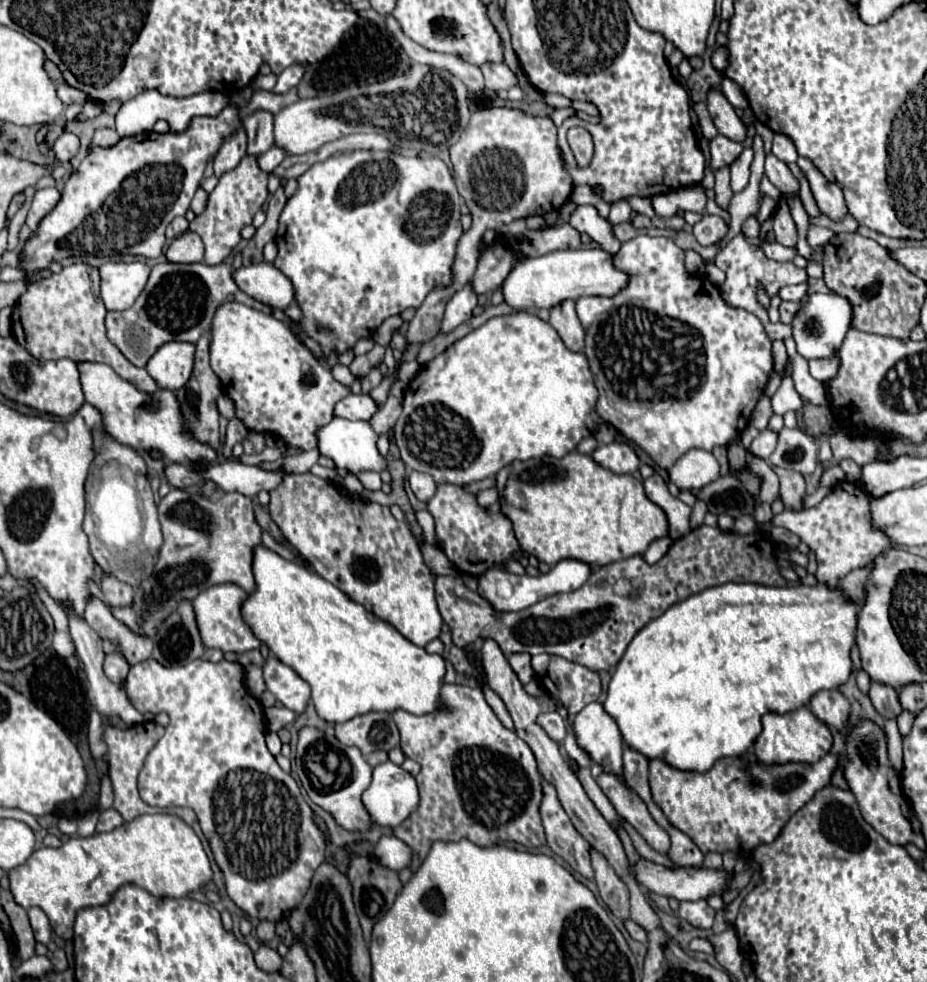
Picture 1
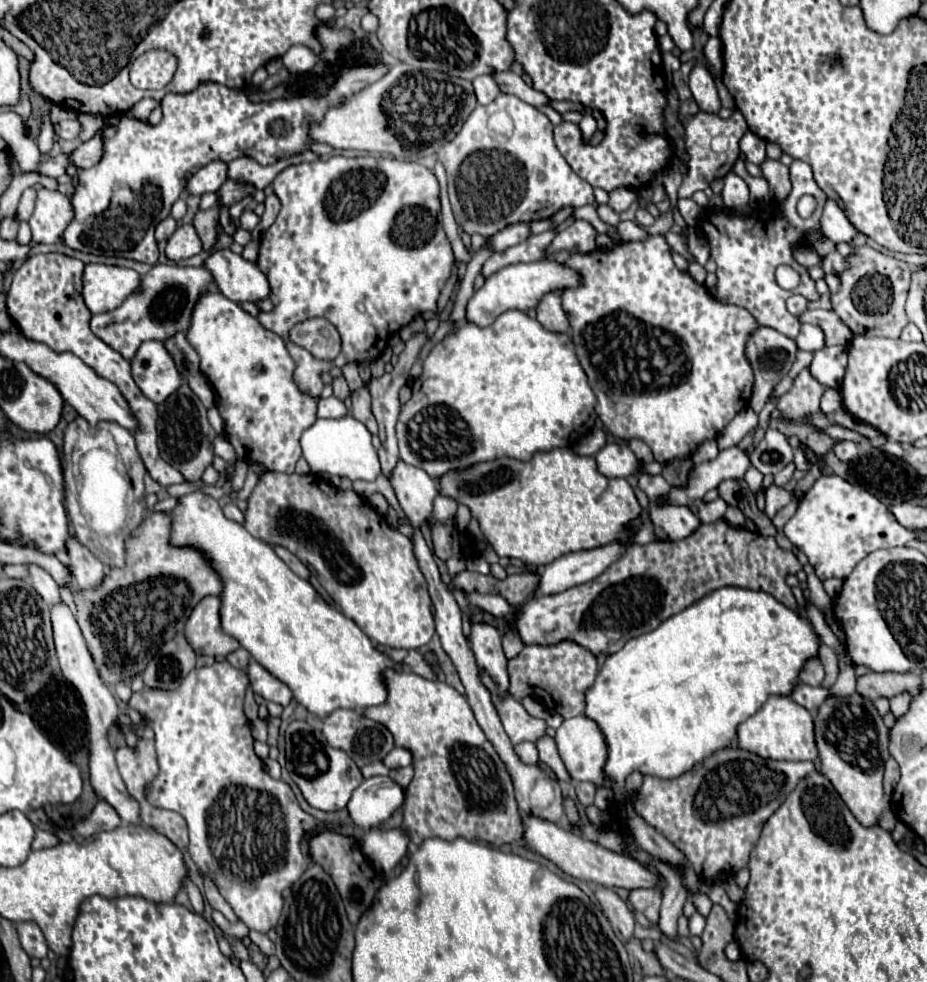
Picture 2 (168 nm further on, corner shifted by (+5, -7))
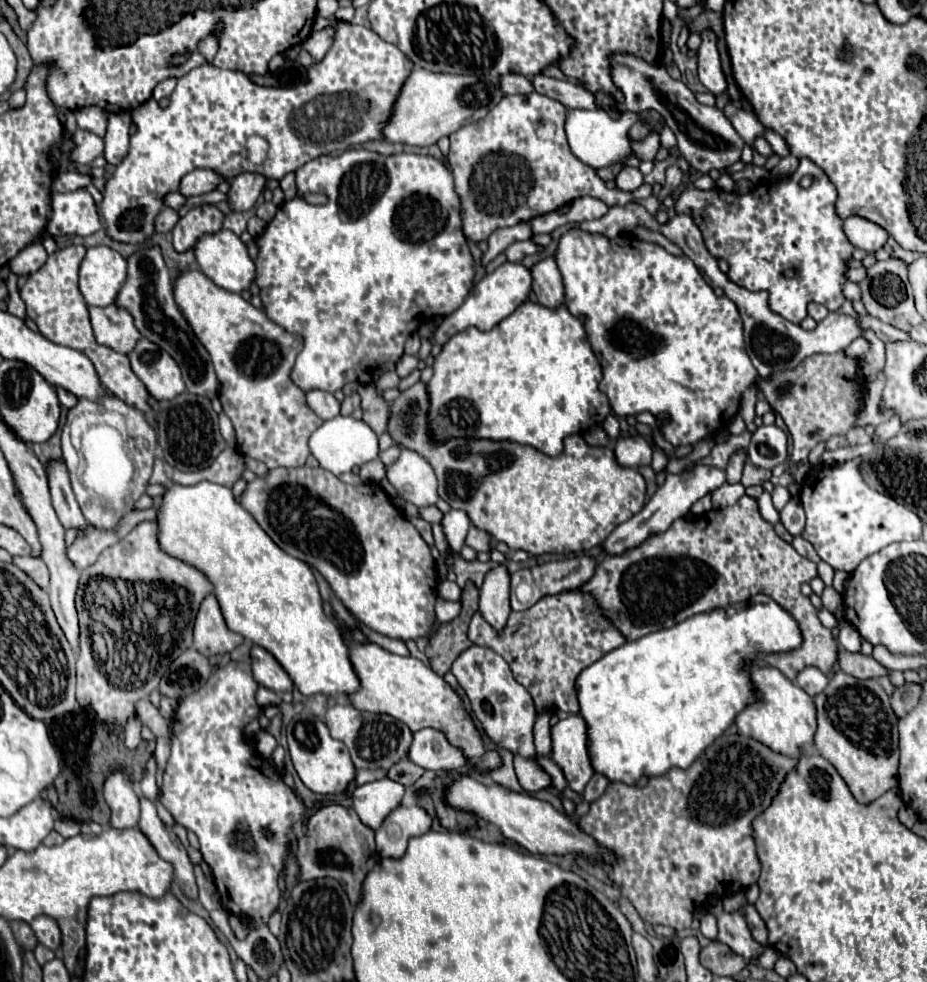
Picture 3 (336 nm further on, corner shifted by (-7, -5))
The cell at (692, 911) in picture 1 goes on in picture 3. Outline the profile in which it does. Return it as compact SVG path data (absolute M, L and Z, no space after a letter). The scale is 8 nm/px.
M712 914L702 916L702 920L700 920L700 932L702 932L706 938L710 938L710 940L716 938L718 930L716 930L716 918L714 918Z

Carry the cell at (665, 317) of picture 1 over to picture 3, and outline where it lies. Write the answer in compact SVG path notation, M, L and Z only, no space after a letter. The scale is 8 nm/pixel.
M570 230L566 236L562 236L554 258L556 258L556 264L558 264L558 268L562 272L562 278L564 278L566 306L568 306L570 314L584 318L584 328L586 328L590 346L592 346L594 354L600 358L600 366L602 366L602 372L604 372L604 378L600 382L600 390L608 396L612 410L622 418L638 416L640 412L650 412L656 418L660 418L660 422L662 422L660 424L660 434L664 436L666 442L670 442L672 446L686 446L686 444L696 446L700 440L716 436L720 430L724 430L730 424L732 416L736 416L736 412L740 408L740 400L742 400L744 390L748 390L758 380L758 372L752 366L752 362L746 354L746 348L744 348L742 318L740 318L740 312L738 312L736 304L730 298L714 294L714 290L704 282L702 274L698 272L694 262L690 262L688 256L684 256L684 254L674 256L658 244L642 242L638 238L626 238L626 236L628 234L620 234L620 236L612 238L608 246L606 246L604 236L592 236L592 234L586 234L582 230Z

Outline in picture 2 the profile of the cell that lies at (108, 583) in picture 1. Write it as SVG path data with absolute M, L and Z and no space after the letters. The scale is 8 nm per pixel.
M70 532L66 538L66 554L74 568L74 578L80 588L96 588L104 578L104 564Z

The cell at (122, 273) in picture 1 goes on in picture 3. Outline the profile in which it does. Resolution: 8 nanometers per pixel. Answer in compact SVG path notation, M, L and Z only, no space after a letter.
M88 248L80 266L80 292L88 306L110 306L116 302L128 278L128 262L112 248Z

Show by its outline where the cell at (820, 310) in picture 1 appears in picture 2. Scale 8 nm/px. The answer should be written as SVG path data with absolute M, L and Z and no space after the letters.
M802 324L800 334L796 338L796 344L800 350L810 350L816 352L820 348L824 348L824 332L818 326L812 324Z

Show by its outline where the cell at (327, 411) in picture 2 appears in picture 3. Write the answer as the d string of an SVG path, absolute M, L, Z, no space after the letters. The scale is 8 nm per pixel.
M310 390L306 392L306 402L322 420L330 420L340 414L340 402L330 392Z

